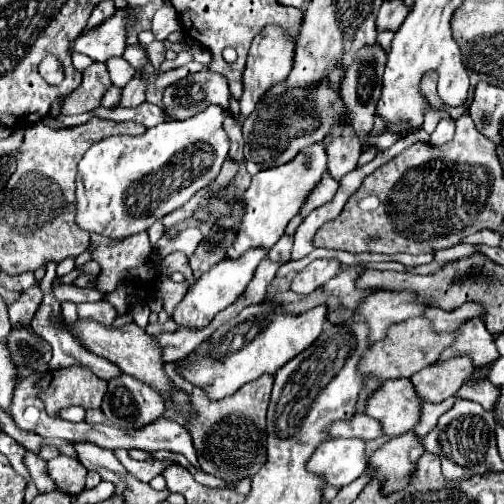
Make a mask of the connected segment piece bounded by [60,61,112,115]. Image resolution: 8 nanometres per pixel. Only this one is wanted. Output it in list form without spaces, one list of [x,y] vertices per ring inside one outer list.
[[[92,63],[82,77],[80,87],[64,97],[60,103],[60,113],[62,115],[84,115],[100,107],[100,101],[104,93],[112,87],[112,81],[108,77],[106,63]]]

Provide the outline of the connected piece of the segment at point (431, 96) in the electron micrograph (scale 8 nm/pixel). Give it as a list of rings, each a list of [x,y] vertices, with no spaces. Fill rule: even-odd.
[[[430,71],[430,73],[424,73],[422,81],[420,81],[420,93],[426,97],[426,101],[438,109],[438,97],[436,97],[436,81],[438,81],[438,73]]]

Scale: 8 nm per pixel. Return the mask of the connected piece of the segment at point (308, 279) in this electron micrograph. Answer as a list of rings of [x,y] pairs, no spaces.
[[[336,257],[316,259],[294,277],[290,289],[296,293],[312,293],[314,289],[324,285],[326,281],[330,281],[338,273],[340,273],[340,261]]]

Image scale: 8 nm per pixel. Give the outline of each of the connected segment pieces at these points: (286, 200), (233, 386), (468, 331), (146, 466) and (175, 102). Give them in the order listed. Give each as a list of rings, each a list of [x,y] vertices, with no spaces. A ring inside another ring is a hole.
[[[332,135],[324,137],[322,141],[310,145],[304,149],[308,161],[304,163],[304,153],[298,153],[292,161],[260,171],[252,177],[252,185],[244,191],[242,199],[246,205],[246,213],[242,217],[240,227],[236,227],[236,241],[228,249],[228,257],[236,259],[240,257],[246,249],[250,247],[266,247],[270,249],[282,235],[292,217],[296,217],[306,201],[306,197],[312,193],[314,185],[322,181],[322,175],[328,171],[328,155],[326,155],[326,145]]]
[[[250,305],[230,323],[222,325],[208,341],[198,345],[190,357],[188,369],[184,369],[184,377],[190,379],[196,387],[204,387],[210,399],[222,399],[226,395],[236,393],[244,383],[258,379],[262,373],[276,373],[286,361],[302,353],[312,341],[322,333],[326,323],[326,305],[318,305],[306,313],[294,317],[294,313],[278,313],[274,305]],[[240,333],[244,337],[244,345],[238,351],[228,351],[232,337]]]
[[[470,319],[460,327],[460,335],[454,341],[452,347],[442,351],[440,361],[456,357],[456,355],[468,355],[472,357],[476,367],[494,363],[500,353],[496,349],[496,339],[494,333],[486,329],[486,323],[482,319]]]
[[[118,449],[114,453],[122,461],[122,465],[128,469],[128,473],[134,475],[134,477],[138,477],[144,483],[150,483],[156,475],[160,475],[164,469],[168,469],[170,465],[174,465],[174,461],[170,461],[170,459],[160,459],[160,461],[134,461],[128,455],[128,451],[124,451],[124,449]]]
[[[204,69],[166,87],[162,101],[170,119],[188,119],[212,103],[228,107],[228,99],[226,79]]]

